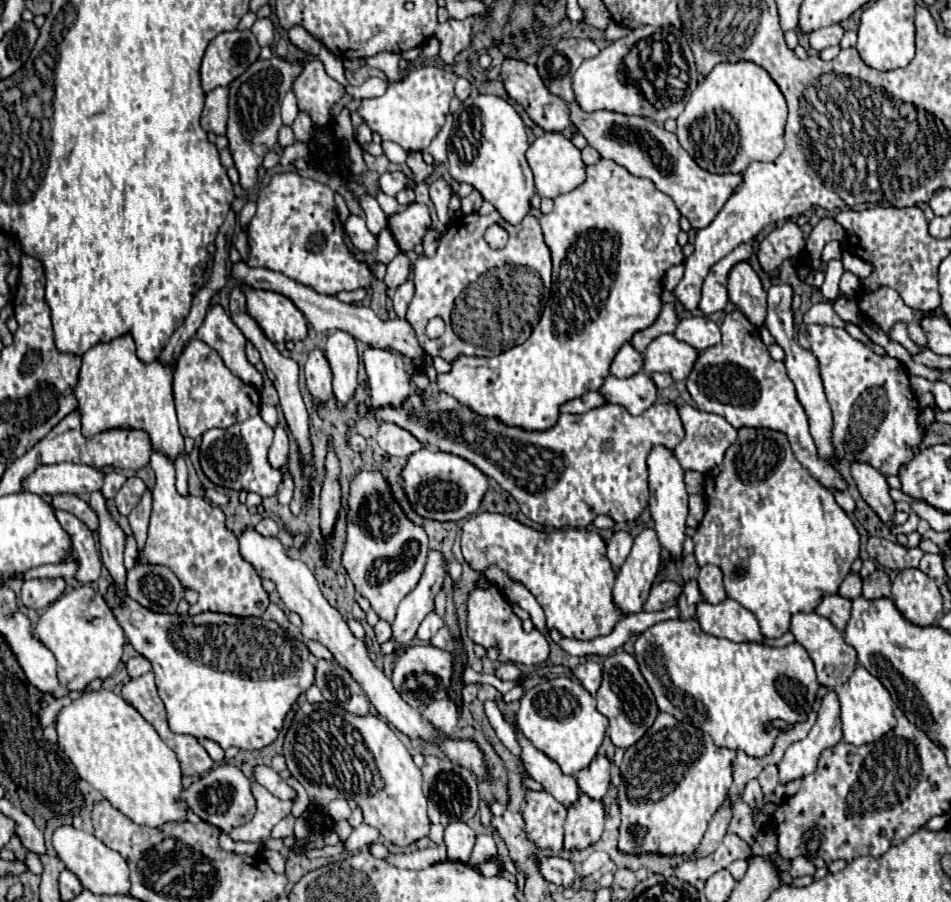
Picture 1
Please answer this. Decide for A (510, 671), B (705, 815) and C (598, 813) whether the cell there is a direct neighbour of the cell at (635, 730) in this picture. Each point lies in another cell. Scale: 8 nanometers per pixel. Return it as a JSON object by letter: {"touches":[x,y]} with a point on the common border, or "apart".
{"A":"apart","B":{"touches":[644,733]},"C":"apart"}

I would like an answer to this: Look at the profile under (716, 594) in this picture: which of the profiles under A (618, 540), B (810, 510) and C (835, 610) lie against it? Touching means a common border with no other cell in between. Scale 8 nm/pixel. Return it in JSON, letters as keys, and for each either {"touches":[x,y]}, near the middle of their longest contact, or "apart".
{"A":"apart","B":{"touches":[721,575]},"C":"apart"}

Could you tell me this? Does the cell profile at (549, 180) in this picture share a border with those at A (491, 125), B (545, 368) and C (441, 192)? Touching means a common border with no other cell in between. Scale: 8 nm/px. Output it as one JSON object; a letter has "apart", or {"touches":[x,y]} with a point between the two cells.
{"A":{"touches":[530,168]},"B":{"touches":[576,187]},"C":"apart"}

